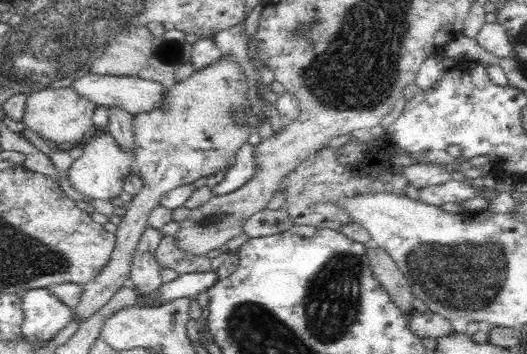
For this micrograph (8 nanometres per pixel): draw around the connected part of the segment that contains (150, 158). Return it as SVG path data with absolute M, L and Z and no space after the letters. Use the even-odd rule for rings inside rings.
M224 56L212 63L206 70L194 72L181 83L172 82L166 97L164 97L164 105L162 107L158 107L158 109L154 109L150 113L132 115L132 131L136 131L134 165L142 178L143 189L126 205L126 210L121 212L121 222L115 231L116 245L114 245L114 251L110 255L110 261L94 277L95 279L83 288L84 293L80 296L78 305L73 309L73 317L78 319L79 324L86 321L88 317L92 317L93 313L96 313L100 307L110 301L114 293L117 293L129 283L129 273L130 268L133 266L132 260L135 255L135 249L144 228L147 226L150 212L158 206L160 197L171 189L184 184L192 184L200 177L206 177L224 168L228 169L231 163L234 163L238 149L242 145L246 145L249 136L254 133L245 125L237 125L233 121L233 117L231 117L231 113L238 108L245 108L250 105L248 91L248 81L246 75L240 69L240 65L234 62L232 56Z

